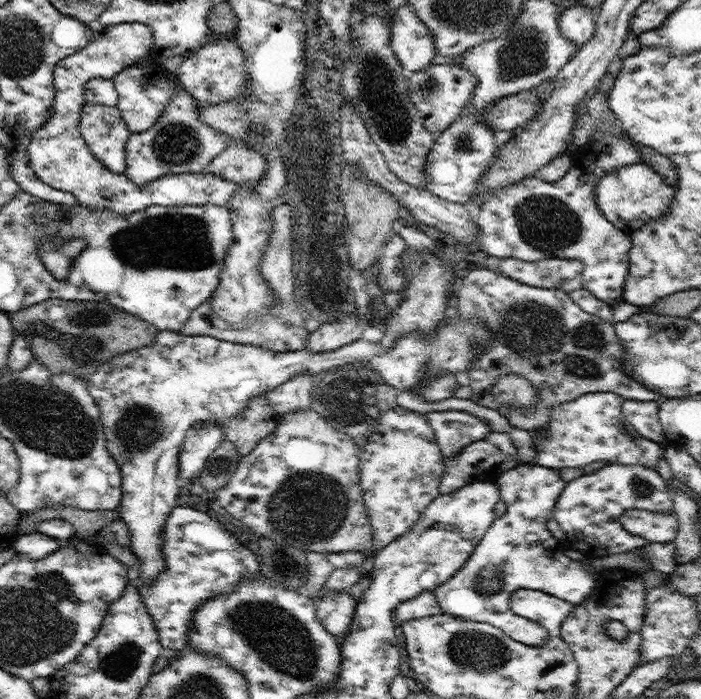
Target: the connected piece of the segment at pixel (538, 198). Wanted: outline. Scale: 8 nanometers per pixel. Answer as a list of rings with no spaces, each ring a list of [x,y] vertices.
[[[610,135],[604,140],[582,145],[572,158],[572,168],[558,182],[544,182],[538,175],[532,175],[520,184],[513,183],[510,188],[492,191],[476,214],[479,224],[477,246],[495,261],[517,258],[536,262],[554,257],[581,260],[585,266],[582,273],[584,289],[609,305],[624,302],[622,289],[629,271],[632,239],[602,216],[594,189],[606,173],[641,163],[638,150],[629,140]]]

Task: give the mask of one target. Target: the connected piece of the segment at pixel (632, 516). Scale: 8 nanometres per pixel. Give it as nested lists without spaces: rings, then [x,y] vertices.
[[[630,508],[620,517],[622,526],[650,543],[667,543],[676,538],[678,519],[674,512],[648,512]]]

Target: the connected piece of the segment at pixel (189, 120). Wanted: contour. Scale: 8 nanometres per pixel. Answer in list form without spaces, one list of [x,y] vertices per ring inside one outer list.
[[[168,70],[166,74],[173,84],[175,95],[171,96],[154,126],[146,132],[132,132],[126,144],[125,176],[140,188],[166,174],[203,173],[229,144],[228,136],[201,120],[197,110],[200,103],[195,102],[195,98],[179,82],[176,71]]]

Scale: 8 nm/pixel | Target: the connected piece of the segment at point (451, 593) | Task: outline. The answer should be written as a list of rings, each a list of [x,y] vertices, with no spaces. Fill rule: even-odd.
[[[522,462],[516,468],[503,472],[497,478],[496,484],[501,500],[506,503],[506,513],[494,519],[463,567],[450,580],[438,585],[433,593],[444,613],[465,620],[490,624],[498,628],[503,635],[510,636],[510,639],[527,644],[527,647],[544,644],[548,639],[546,628],[513,611],[511,605],[513,592],[520,589],[542,591],[576,605],[586,600],[599,587],[598,572],[591,564],[581,563],[568,557],[564,553],[565,549],[560,546],[561,541],[550,533],[546,525],[546,522],[553,516],[555,504],[566,486],[558,469]]]

